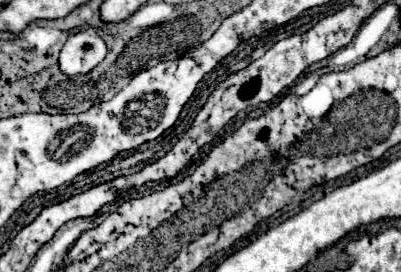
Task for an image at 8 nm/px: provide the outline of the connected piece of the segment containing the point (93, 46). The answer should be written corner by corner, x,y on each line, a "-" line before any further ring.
95,32
71,34
61,48
59,68
67,76
91,72
107,54
105,42

